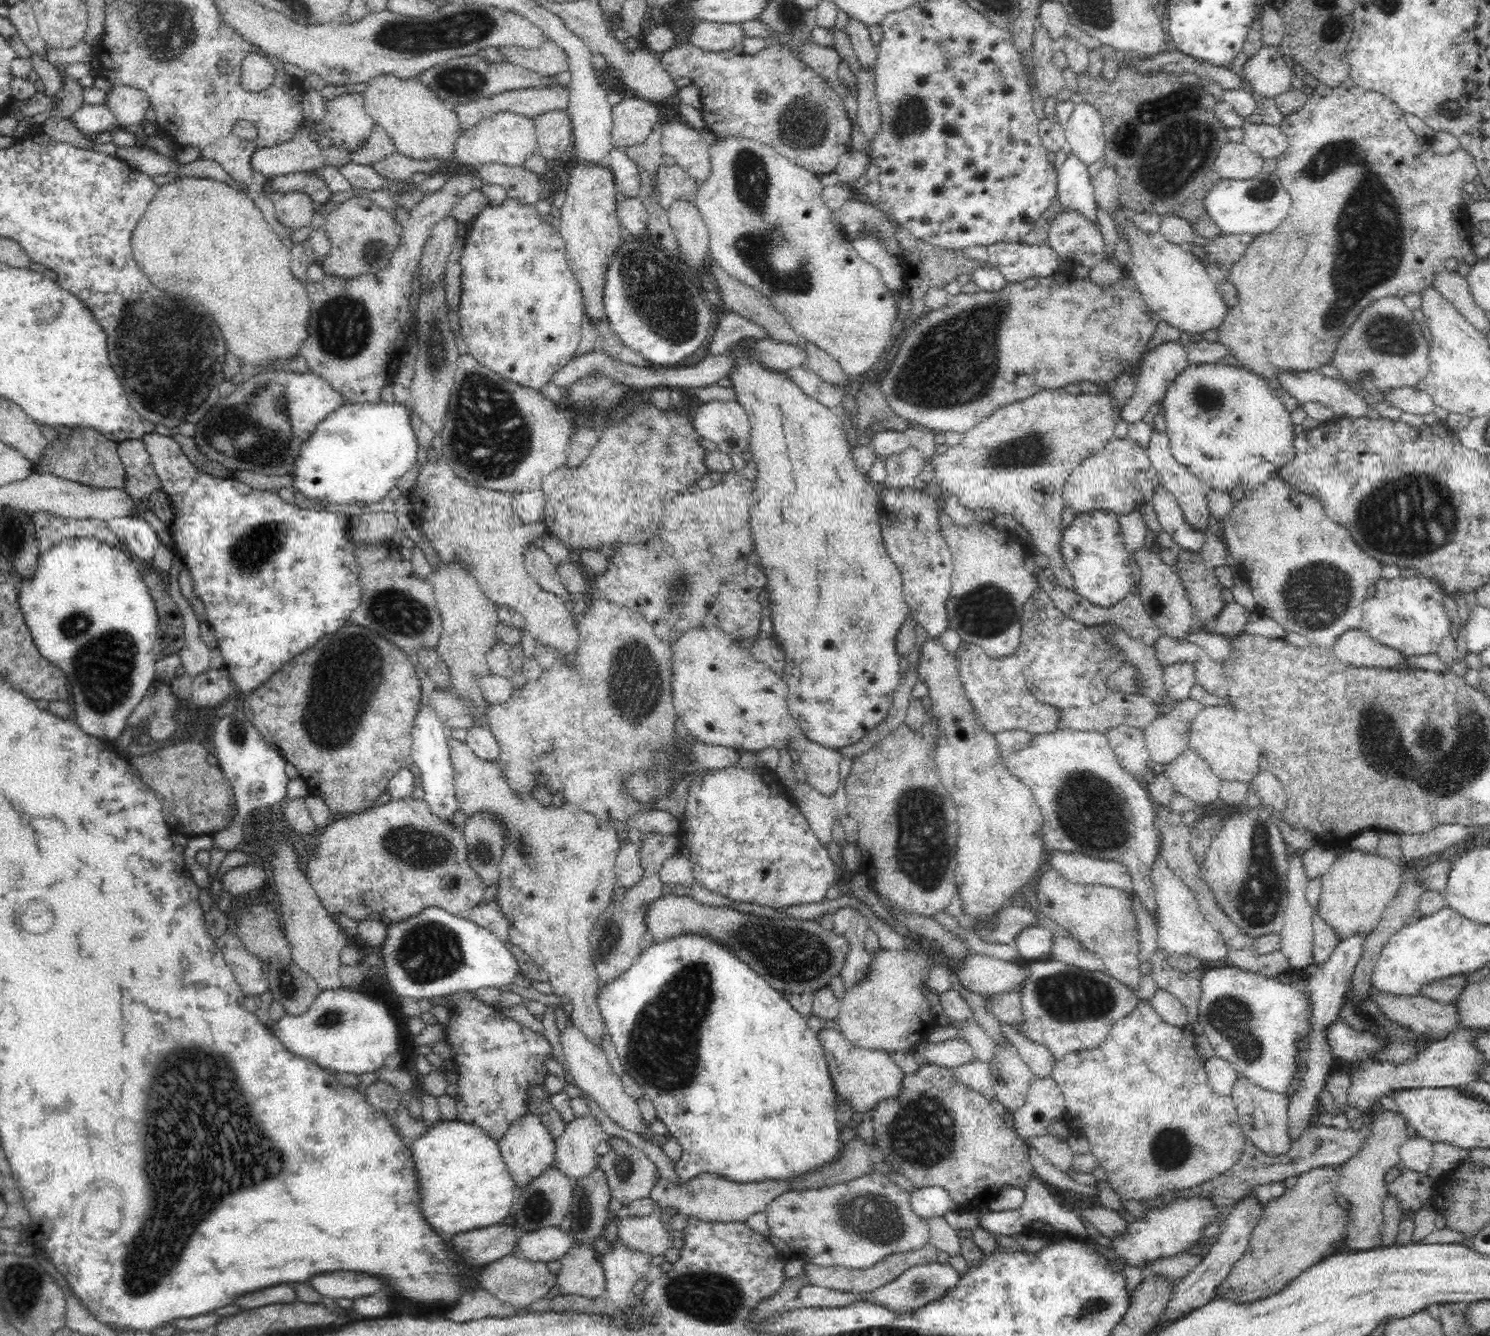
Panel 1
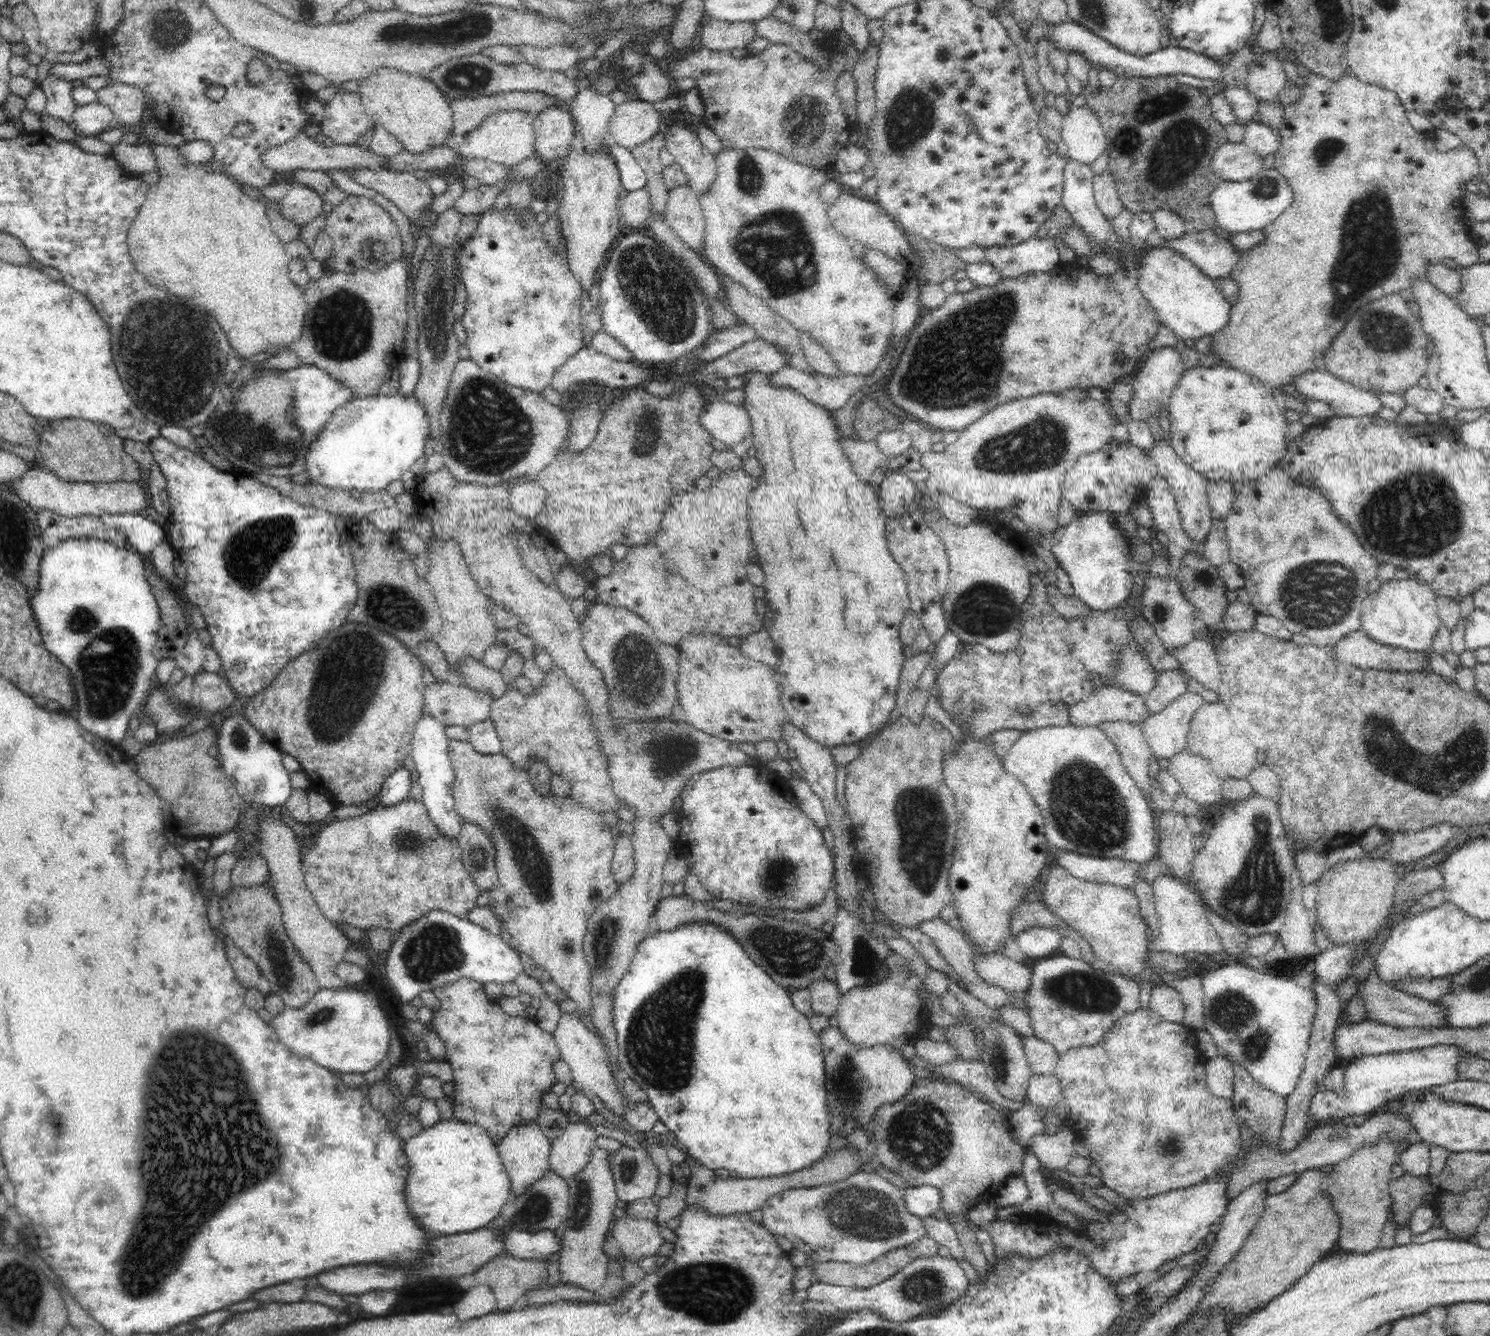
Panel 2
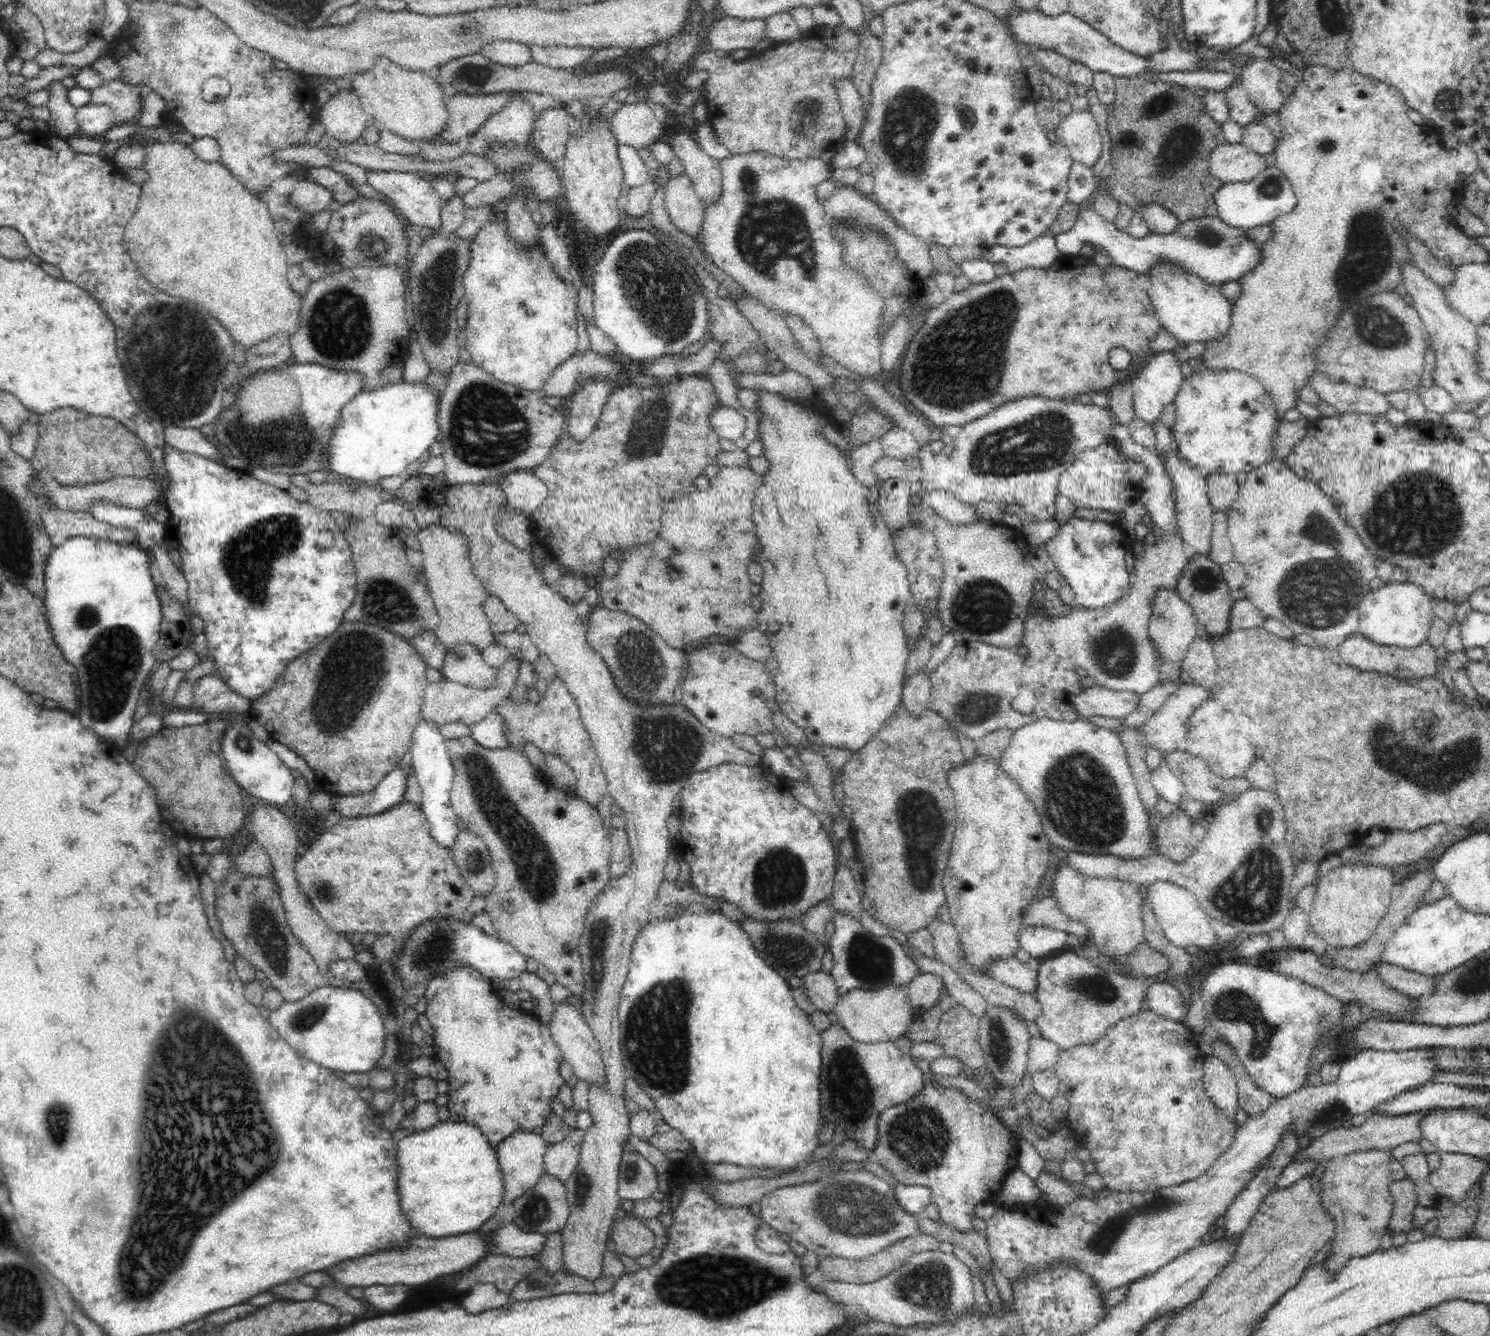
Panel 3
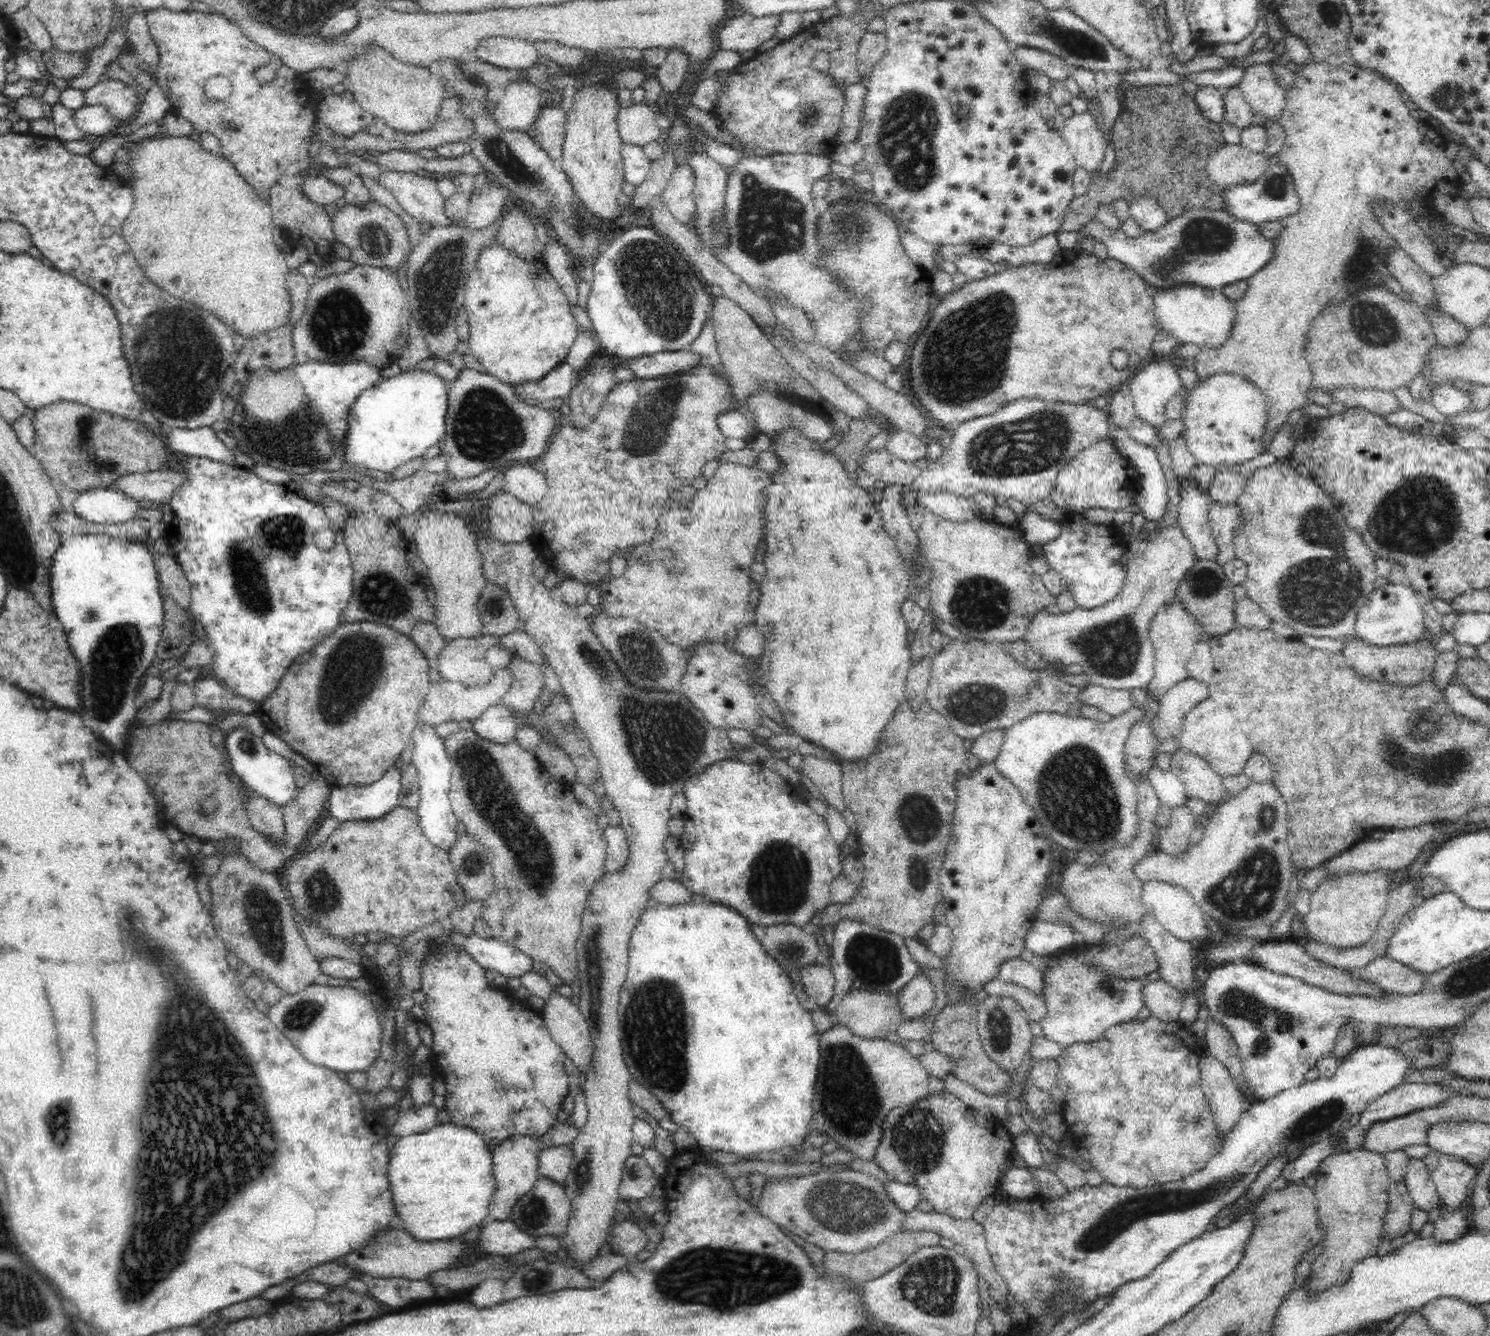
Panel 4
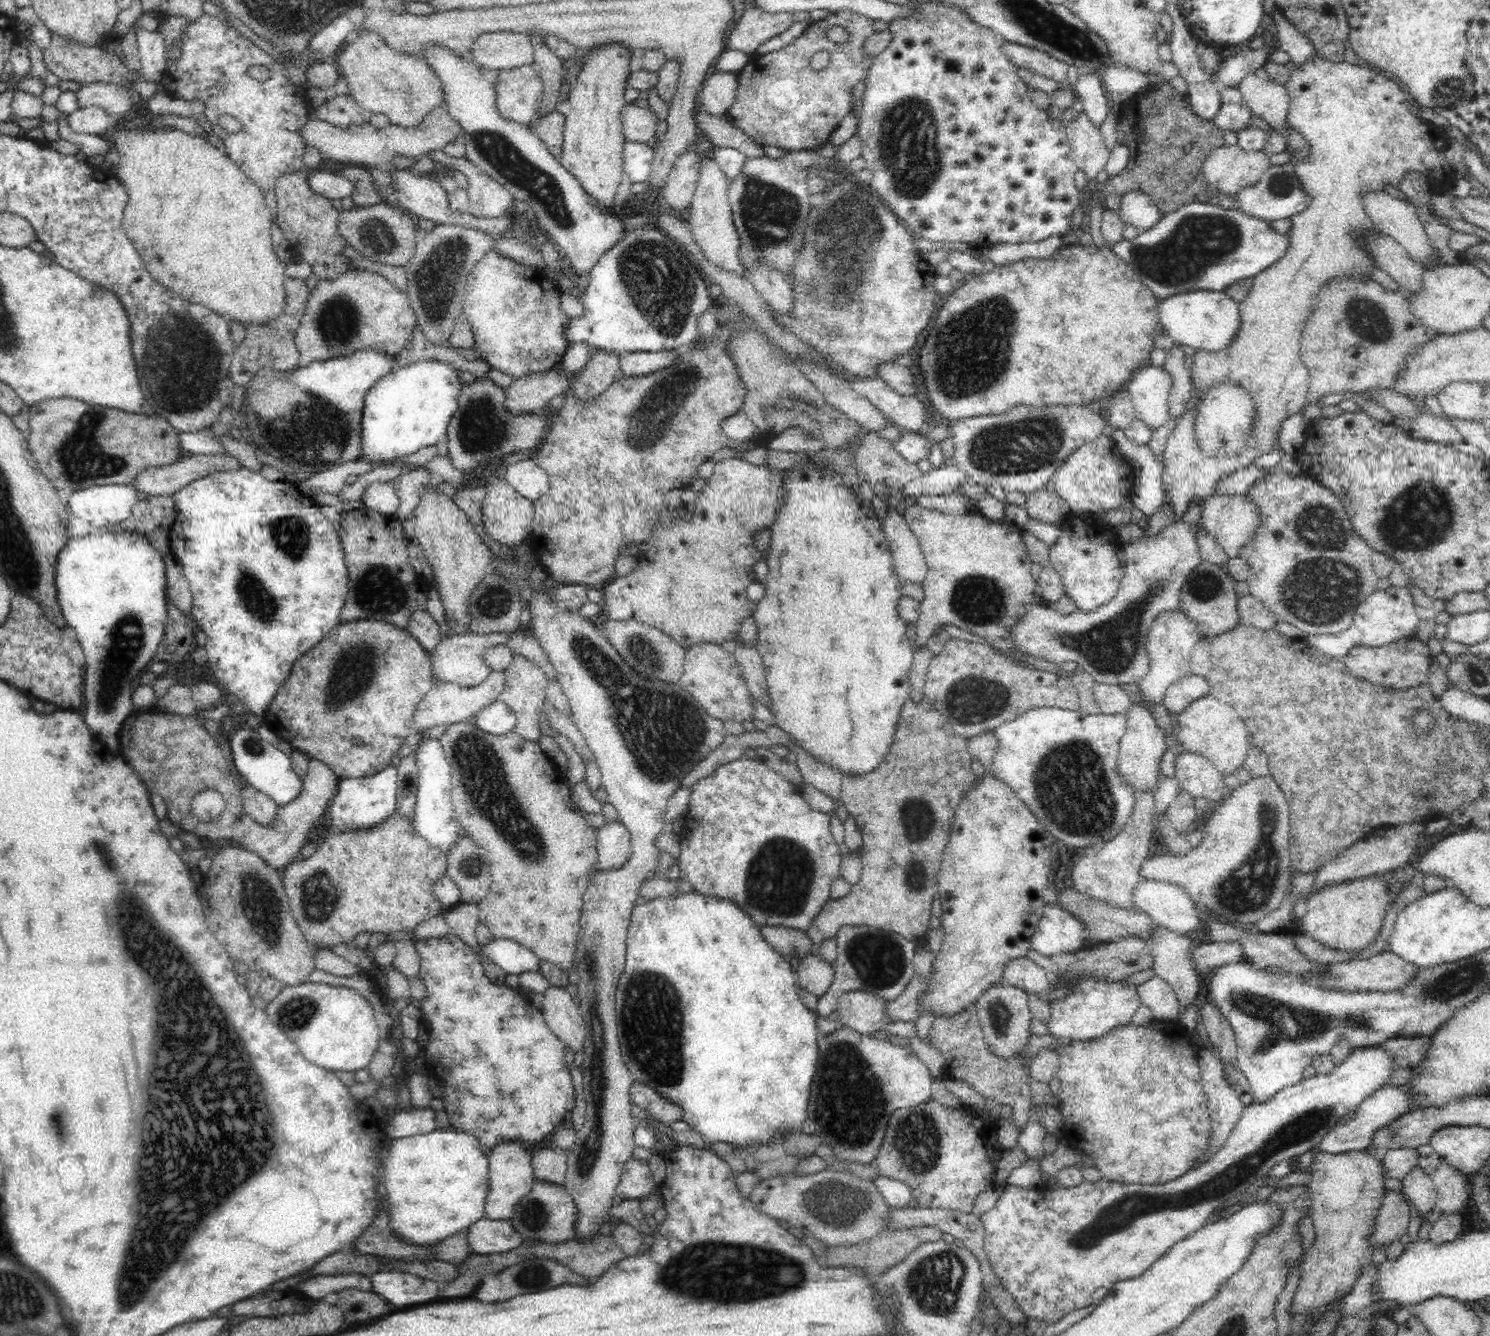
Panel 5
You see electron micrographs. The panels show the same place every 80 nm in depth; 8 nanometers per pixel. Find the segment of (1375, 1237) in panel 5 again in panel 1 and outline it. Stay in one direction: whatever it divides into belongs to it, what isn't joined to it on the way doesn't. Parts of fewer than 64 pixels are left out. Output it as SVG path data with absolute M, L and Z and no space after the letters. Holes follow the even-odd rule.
M1404 1168L1387 1186L1387 1190L1398 1199L1402 1210L1415 1212L1431 1200L1434 1181L1424 1172Z

